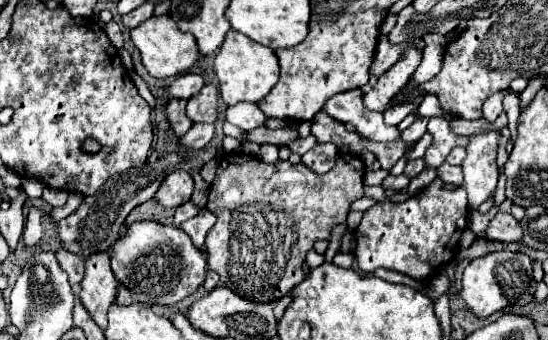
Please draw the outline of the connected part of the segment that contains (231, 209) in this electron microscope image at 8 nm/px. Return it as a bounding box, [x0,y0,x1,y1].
[205,136,365,304]

